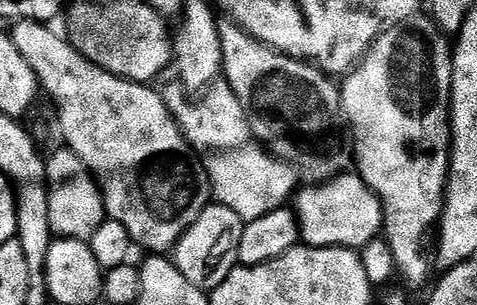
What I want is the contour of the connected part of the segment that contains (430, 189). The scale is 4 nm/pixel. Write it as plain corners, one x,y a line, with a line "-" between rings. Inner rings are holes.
414,19
396,26
386,27
385,31
377,37
377,41
369,47
369,52
361,59
360,64
344,77
340,85
341,90
341,111
344,119
353,127
353,140
351,136
351,152
355,157
355,168
365,185
372,190
381,200
381,214
383,217
383,239
391,246
393,263
399,276
405,279
405,284
409,288
421,288
429,280
429,260
425,257
425,235
432,233
438,227
441,218
441,209
445,206
445,190
449,182
449,161
451,159
451,141
453,139
453,129
451,127
451,90
453,89
453,54
451,44
443,35
440,28
433,23
432,19

